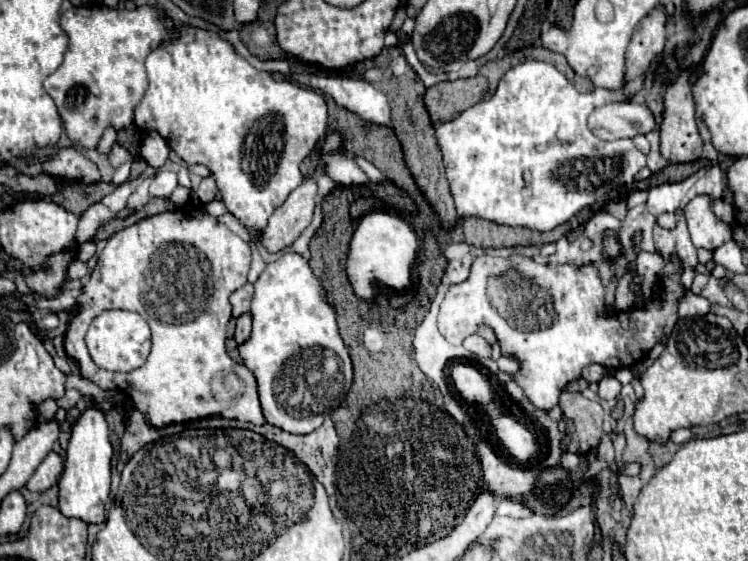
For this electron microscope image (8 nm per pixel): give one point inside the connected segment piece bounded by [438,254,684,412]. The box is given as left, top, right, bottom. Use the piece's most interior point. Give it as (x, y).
(543, 315)

